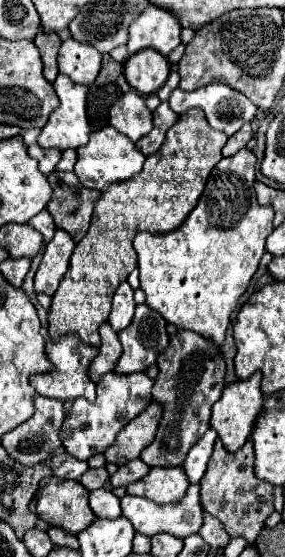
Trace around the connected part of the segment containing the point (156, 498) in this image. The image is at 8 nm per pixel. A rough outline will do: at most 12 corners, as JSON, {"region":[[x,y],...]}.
{"region":[[183,467],[151,469],[127,493],[159,505],[177,503],[189,489]]}

